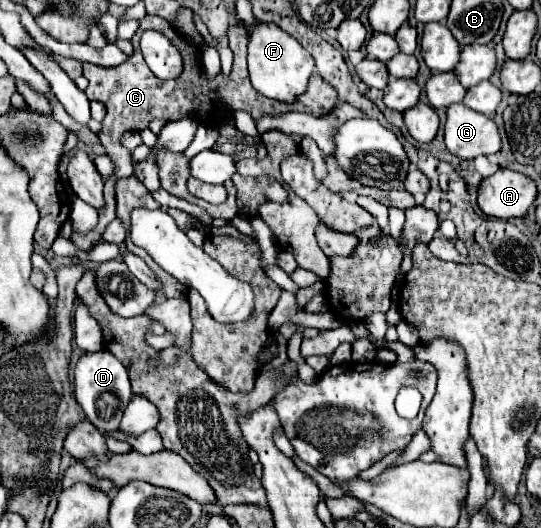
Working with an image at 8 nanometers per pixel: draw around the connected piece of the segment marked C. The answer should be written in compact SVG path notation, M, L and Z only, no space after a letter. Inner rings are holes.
M146 16L142 22L140 22L140 28L138 32L134 34L132 38L132 44L134 44L134 54L130 56L128 62L120 64L120 66L112 66L112 68L104 68L104 66L96 66L96 64L84 64L84 76L88 78L88 88L86 88L86 96L90 100L100 100L104 102L106 106L106 118L102 120L102 130L98 134L100 142L104 144L104 148L108 150L108 156L114 160L116 164L116 170L114 174L106 180L104 184L104 208L98 212L98 224L86 232L86 234L80 234L72 228L72 240L78 248L82 250L90 250L94 244L100 242L100 236L104 232L104 228L116 218L116 200L114 200L114 182L118 178L124 178L124 176L132 176L132 164L126 162L130 160L128 158L128 150L120 144L120 138L124 132L130 132L130 130L144 130L148 128L150 120L154 120L156 116L162 116L166 122L170 120L180 120L184 116L188 118L194 118L199 123L212 124L212 114L217 122L230 118L232 112L236 110L244 110L252 116L252 120L258 120L266 114L272 114L272 116L278 116L278 114L286 114L286 112L306 112L306 114L312 114L312 116L324 116L328 112L332 112L332 106L336 104L336 98L338 98L338 92L328 84L324 82L318 74L312 74L310 76L310 82L308 82L308 88L304 94L300 94L292 104L286 104L286 102L276 102L276 100L268 100L264 98L262 94L258 94L256 90L252 90L252 84L248 80L248 70L246 70L246 44L248 44L248 30L244 26L238 26L238 24L230 24L228 28L228 44L234 52L234 64L232 64L232 72L228 76L224 76L222 72L210 80L202 68L202 50L198 46L192 46L188 44L182 36L180 36L180 54L182 54L182 60L184 60L184 72L174 78L174 80L160 80L156 78L150 68L146 66L142 54L140 54L140 36L144 30L160 30L158 22L166 22L164 18L160 16Z

